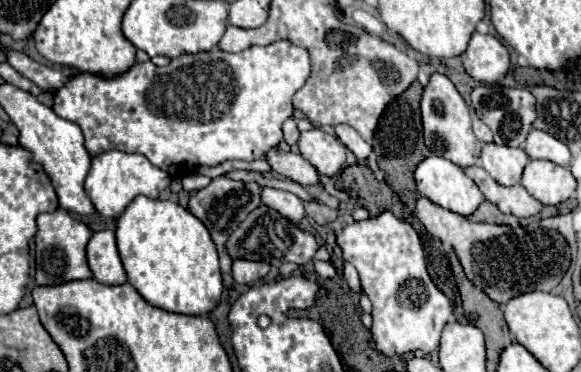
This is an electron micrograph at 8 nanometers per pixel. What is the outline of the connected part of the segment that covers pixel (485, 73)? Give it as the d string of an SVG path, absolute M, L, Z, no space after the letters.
M474 32L468 50L464 52L462 58L464 58L464 70L480 84L500 82L510 68L508 50L496 36L490 34L484 36Z

